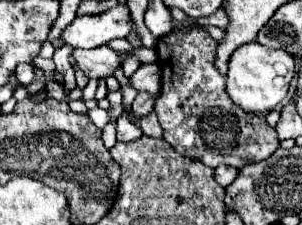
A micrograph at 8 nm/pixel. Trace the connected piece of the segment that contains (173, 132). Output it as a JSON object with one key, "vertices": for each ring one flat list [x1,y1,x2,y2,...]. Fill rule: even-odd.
{"vertices":[[193,23,157,39,157,65,161,67,161,93,155,99,155,113,163,127,163,139,181,155,189,155,207,167,231,165,235,169,245,163,267,159,277,147,277,131,255,113,237,107,225,93,225,75,215,67,215,51,219,43,205,27]]}

